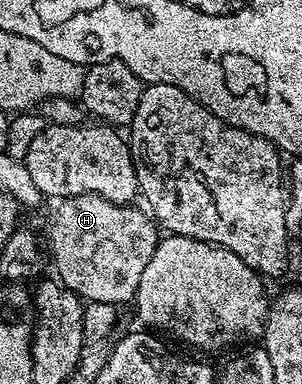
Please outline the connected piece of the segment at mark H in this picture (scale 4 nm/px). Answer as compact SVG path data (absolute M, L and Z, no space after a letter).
M77 195L61 200L57 207L54 220L46 227L46 239L44 235L44 247L49 262L50 259L54 262L57 282L83 301L104 301L115 305L123 305L129 299L131 302L138 294L140 277L158 247L160 231L155 220L141 206L113 203L99 195Z

